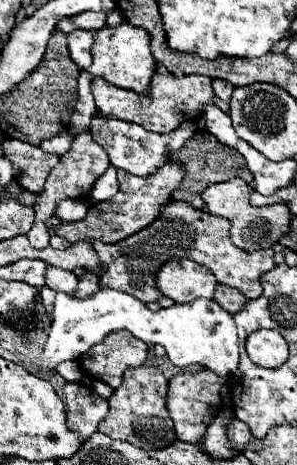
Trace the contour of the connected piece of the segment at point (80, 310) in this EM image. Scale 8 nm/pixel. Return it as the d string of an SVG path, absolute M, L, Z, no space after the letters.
M110 287L98 289L86 299L76 299L66 293L56 295L52 327L48 331L48 339L40 353L38 365L46 371L56 371L62 361L82 357L82 353L88 353L108 333L118 329L128 329L136 339L148 345L162 345L168 353L168 359L178 367L204 365L224 379L228 379L234 369L238 369L240 355L234 315L214 299L176 303L168 309L150 311L146 303L136 301L136 297Z

